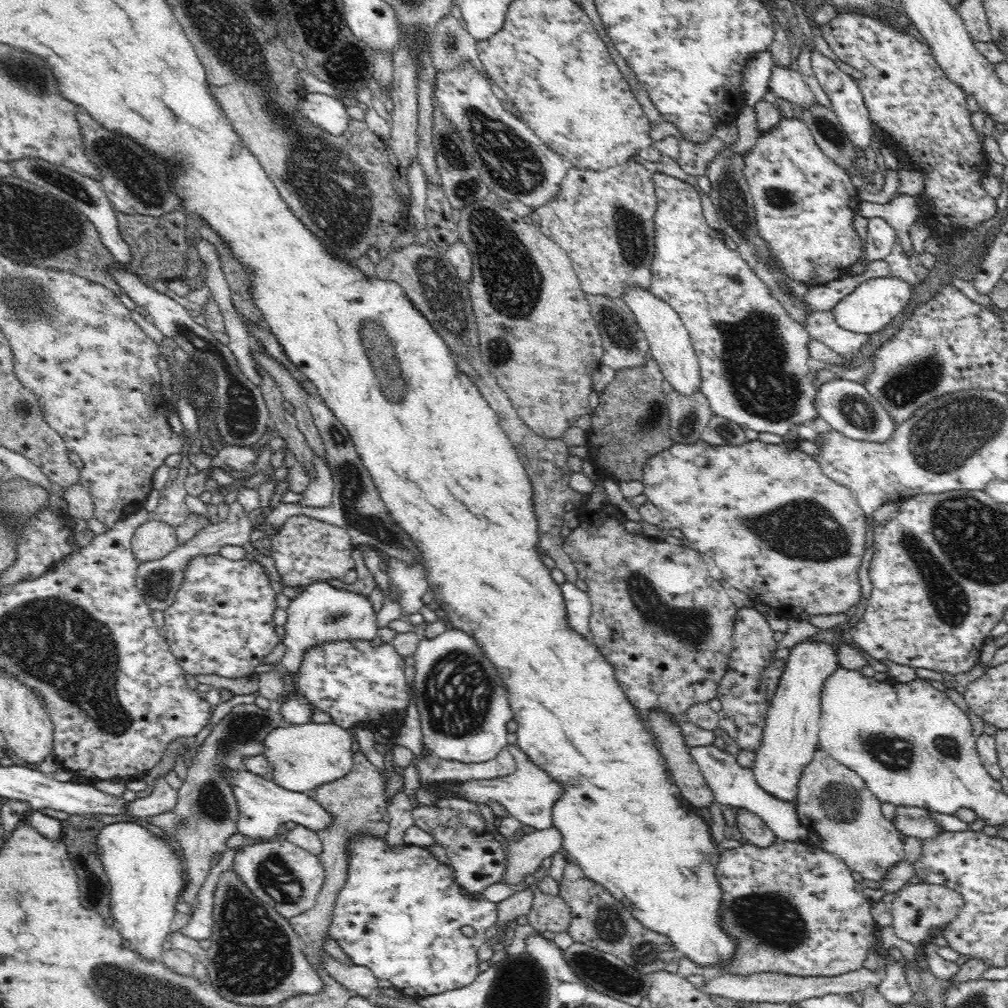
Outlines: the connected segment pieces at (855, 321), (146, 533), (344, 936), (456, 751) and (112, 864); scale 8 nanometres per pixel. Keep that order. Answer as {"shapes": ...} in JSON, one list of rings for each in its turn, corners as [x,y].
{"shapes":[[[[889,276],[872,277],[859,283],[852,294],[843,298],[833,308],[833,315],[844,330],[869,338],[872,334],[884,330],[899,314],[909,310],[913,304],[911,298],[911,284]]],[[[156,520],[141,524],[132,539],[134,554],[142,563],[163,559],[182,544],[174,527]]],[[[354,834],[348,842],[348,866],[347,878],[344,882],[344,888],[339,892],[334,908],[334,924],[330,928],[330,937],[340,945],[340,948],[352,958],[352,960],[363,967],[369,968],[378,979],[390,981],[395,989],[406,997],[412,997],[414,1000],[422,997],[431,997],[432,995],[441,995],[446,991],[462,990],[472,986],[478,976],[482,973],[481,962],[478,960],[479,949],[495,935],[499,923],[499,908],[497,904],[488,900],[478,898],[467,892],[458,882],[456,871],[449,862],[442,862],[436,858],[428,848],[416,845],[404,844],[402,846],[392,846],[383,839],[383,836],[374,836],[373,834]]],[[[450,630],[436,638],[436,640],[422,640],[420,650],[412,656],[414,658],[414,692],[420,696],[418,704],[424,704],[426,716],[422,718],[424,730],[424,744],[430,752],[440,758],[470,763],[485,763],[497,759],[502,751],[512,745],[508,743],[508,722],[513,720],[511,706],[507,699],[507,692],[502,679],[498,677],[496,667],[488,662],[480,645],[470,635],[458,630]]],[[[142,822],[108,823],[98,832],[101,861],[111,880],[111,919],[109,926],[118,930],[131,950],[152,963],[162,962],[166,944],[171,942],[176,905],[185,889],[182,863],[160,837],[154,837]]]]}

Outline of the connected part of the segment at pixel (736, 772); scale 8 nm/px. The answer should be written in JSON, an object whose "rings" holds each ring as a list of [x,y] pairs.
{"rings":[[[689,746],[689,751],[699,764],[707,785],[712,789],[715,802],[724,807],[744,809],[757,814],[774,831],[778,839],[798,843],[807,838],[808,830],[801,823],[794,801],[780,800],[766,792],[757,783],[754,773],[738,763],[737,756],[720,751],[718,747]]]}

